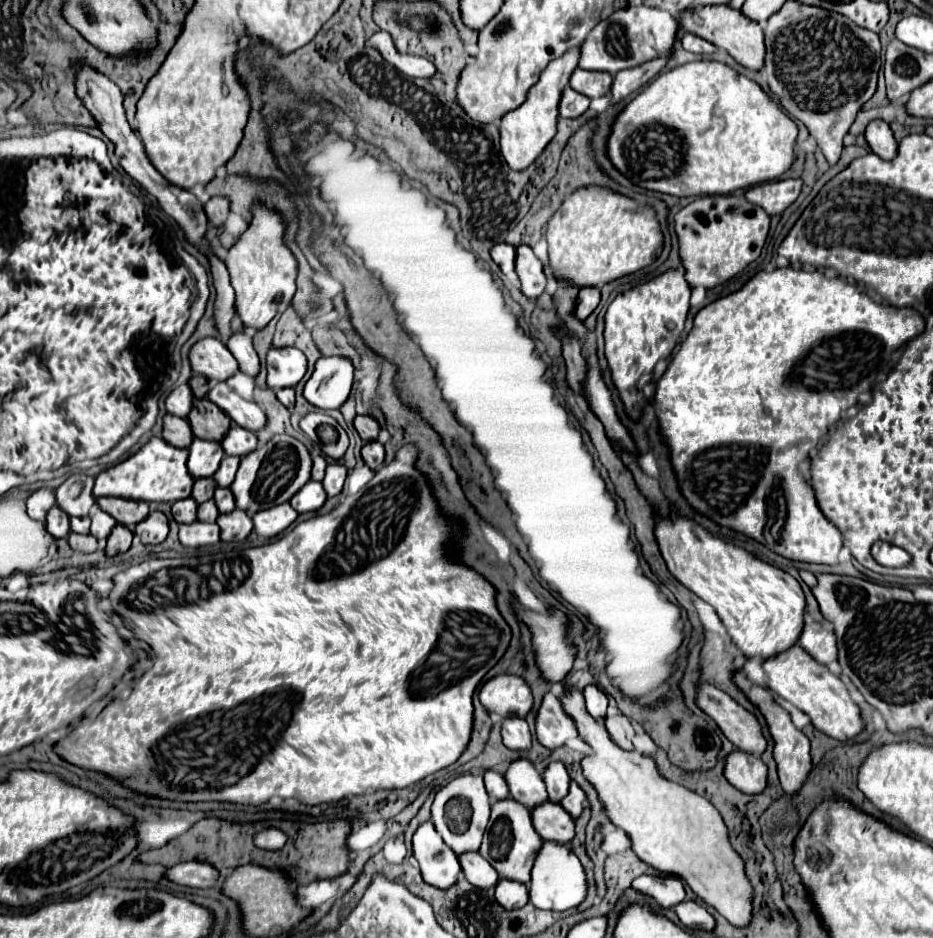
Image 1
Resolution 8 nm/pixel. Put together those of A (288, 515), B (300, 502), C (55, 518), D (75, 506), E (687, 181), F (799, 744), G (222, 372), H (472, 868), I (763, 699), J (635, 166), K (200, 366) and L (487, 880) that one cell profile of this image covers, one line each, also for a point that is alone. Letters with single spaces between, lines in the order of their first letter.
A
B
C
D
E J
F I
G K
H L

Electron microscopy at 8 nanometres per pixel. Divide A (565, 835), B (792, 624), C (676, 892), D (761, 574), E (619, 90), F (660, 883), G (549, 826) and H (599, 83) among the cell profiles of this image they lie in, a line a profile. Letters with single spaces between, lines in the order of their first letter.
A G
B D
C F
E
H

